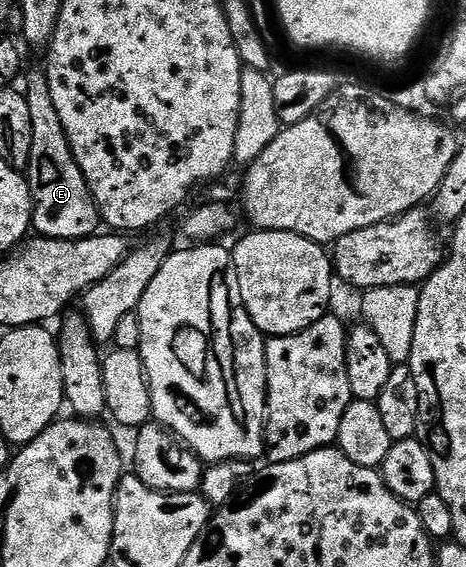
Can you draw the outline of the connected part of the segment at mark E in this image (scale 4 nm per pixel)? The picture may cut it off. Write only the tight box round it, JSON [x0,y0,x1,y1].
[24,67,102,239]

